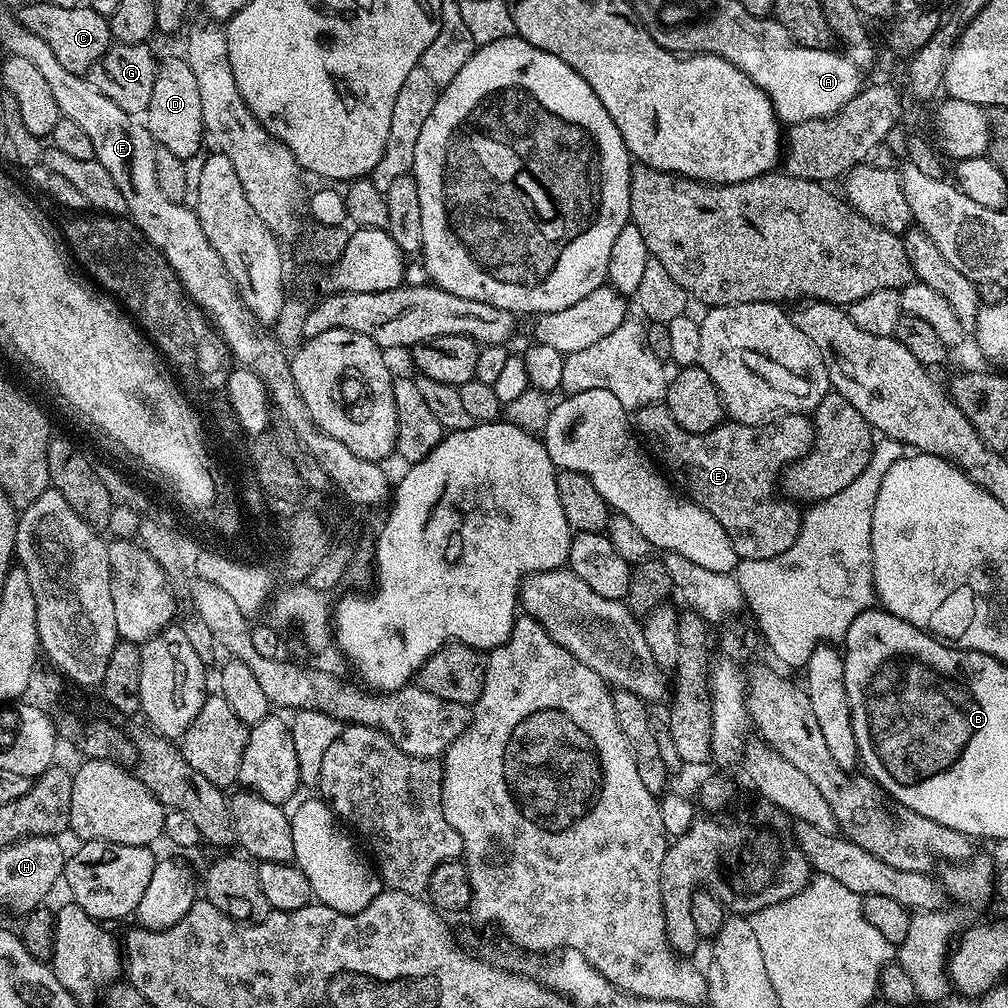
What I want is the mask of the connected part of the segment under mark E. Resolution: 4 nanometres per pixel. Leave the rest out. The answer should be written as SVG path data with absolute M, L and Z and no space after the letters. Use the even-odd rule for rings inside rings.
M661 402L647 405L645 408L640 408L638 410L638 432L640 433L640 437L644 439L647 451L651 453L651 455L653 452L653 454L657 456L655 459L658 461L659 467L663 469L673 481L676 479L677 482L688 491L685 492L687 499L693 501L693 503L697 504L702 510L706 510L722 527L724 527L724 529L726 529L737 557L739 557L740 560L765 560L766 558L774 558L778 554L790 550L790 546L794 546L794 542L800 533L800 521L802 519L801 509L796 509L799 507L797 507L793 501L782 498L781 493L777 491L777 489L776 493L773 485L779 485L781 483L782 473L788 465L793 464L796 460L801 460L804 454L812 449L816 438L816 430L813 421L811 419L808 421L808 419L809 417L804 414L784 414L775 422L768 422L763 426L725 422L721 424L719 428L715 428L709 432L687 432L686 430L682 430L682 426L678 426L678 422L674 422L674 414L670 414L667 403Z

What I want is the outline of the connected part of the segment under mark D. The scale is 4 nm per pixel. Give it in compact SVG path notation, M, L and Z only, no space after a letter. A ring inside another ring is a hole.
M163 59L157 65L150 106L144 113L144 125L159 147L170 150L180 160L185 161L201 153L200 148L205 139L202 98L187 59Z

